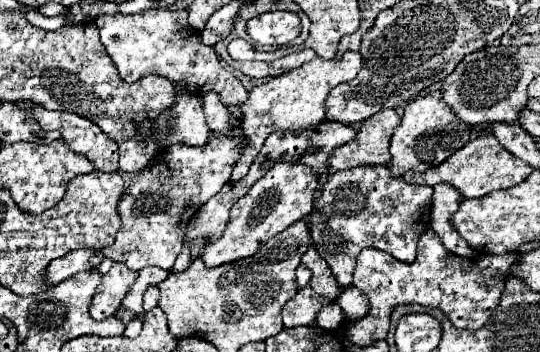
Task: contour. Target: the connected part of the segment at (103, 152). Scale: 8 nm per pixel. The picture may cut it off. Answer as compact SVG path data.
M20 101L20 105L22 107L30 107L36 113L36 119L38 119L38 123L40 123L42 129L46 129L46 131L60 131L62 139L66 139L66 145L74 153L80 153L80 155L88 157L88 161L92 161L98 171L102 171L102 173L114 173L114 171L118 171L118 145L96 123L92 123L92 121L88 121L88 119L76 115L76 113L46 111L40 105L30 103L30 101Z

